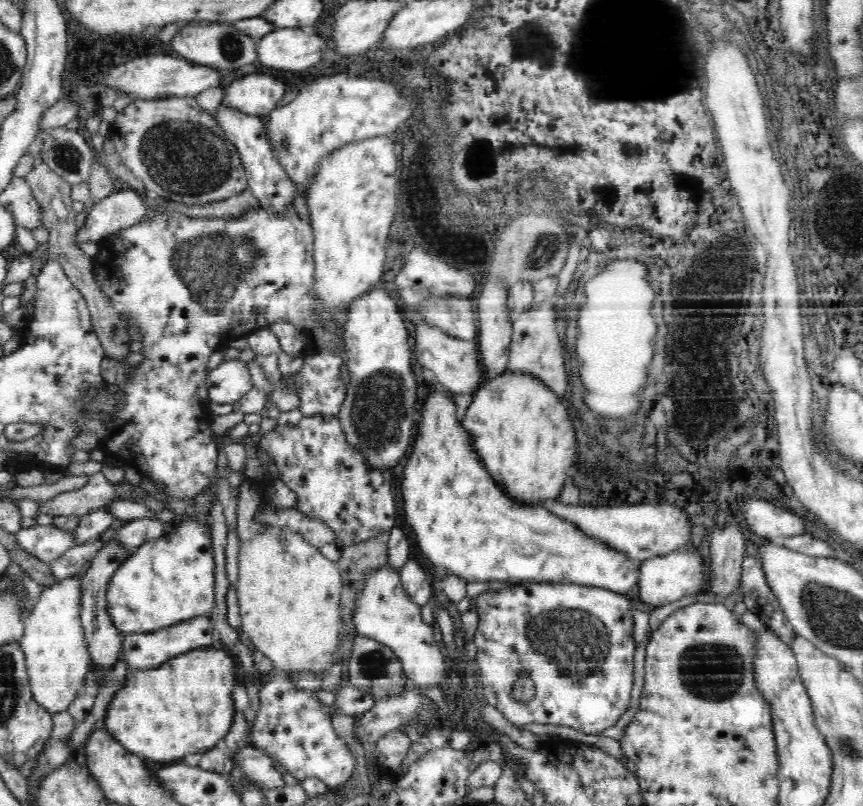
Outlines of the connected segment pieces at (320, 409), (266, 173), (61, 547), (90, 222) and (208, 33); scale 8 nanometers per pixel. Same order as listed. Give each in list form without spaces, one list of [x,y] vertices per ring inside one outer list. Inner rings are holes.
[[[312,352],[300,370],[300,411],[303,416],[339,414],[346,398],[340,380],[342,360],[330,352]]]
[[[224,103],[218,106],[216,118],[214,119],[214,123],[217,125],[217,129],[223,133],[223,137],[232,142],[238,149],[238,154],[242,159],[242,166],[246,169],[248,186],[256,199],[258,199],[259,206],[264,211],[270,211],[272,215],[282,215],[286,211],[294,211],[292,204],[294,194],[296,194],[296,190],[300,190],[293,183],[293,180],[290,180],[279,160],[274,158],[264,121],[263,118],[246,116],[242,112],[235,112],[232,108],[227,108]]]
[[[52,525],[22,528],[15,535],[15,539],[26,552],[45,563],[60,558],[75,545],[73,532],[58,530]]]
[[[121,189],[109,194],[106,198],[95,203],[91,208],[82,228],[77,232],[76,243],[78,243],[78,247],[80,247],[80,243],[85,240],[97,244],[98,241],[106,238],[110,233],[128,228],[130,225],[140,222],[144,214],[146,214],[145,196],[139,194],[138,191],[134,189]]]
[[[196,20],[196,22],[179,23],[180,32],[172,40],[172,48],[180,54],[179,58],[196,63],[198,66],[220,68],[220,70],[236,70],[246,64],[258,60],[258,39],[251,38],[237,30],[232,24]]]

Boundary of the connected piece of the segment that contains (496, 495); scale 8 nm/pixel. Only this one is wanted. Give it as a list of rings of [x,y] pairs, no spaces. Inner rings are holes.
[[[427,386],[429,394],[402,482],[406,522],[416,536],[421,556],[464,580],[570,580],[622,594],[637,586],[640,564],[630,557],[587,536],[572,522],[542,506],[522,506],[507,496],[480,463],[456,416],[453,396]]]

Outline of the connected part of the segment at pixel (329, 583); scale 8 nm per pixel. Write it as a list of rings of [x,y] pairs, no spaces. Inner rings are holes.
[[[267,526],[263,534],[258,534],[250,540],[240,540],[240,558],[238,558],[238,585],[237,595],[239,603],[239,613],[243,631],[249,636],[256,649],[263,652],[272,662],[273,667],[278,671],[302,671],[312,669],[319,672],[324,668],[324,664],[331,655],[340,648],[340,600],[342,593],[342,577],[337,564],[328,560],[314,545],[302,537],[302,534],[294,532],[292,529],[280,528],[278,526]]]

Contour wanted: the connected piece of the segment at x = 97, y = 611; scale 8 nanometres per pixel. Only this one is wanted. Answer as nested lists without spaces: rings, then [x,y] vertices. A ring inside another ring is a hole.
[[[115,540],[108,542],[92,560],[90,567],[82,576],[82,603],[81,603],[81,623],[85,632],[88,654],[92,666],[99,672],[108,672],[112,664],[118,660],[120,652],[123,652],[123,642],[125,635],[119,633],[112,624],[108,616],[106,603],[106,590],[108,590],[108,581],[116,572],[116,569],[129,557],[128,552],[123,546],[120,546]]]

